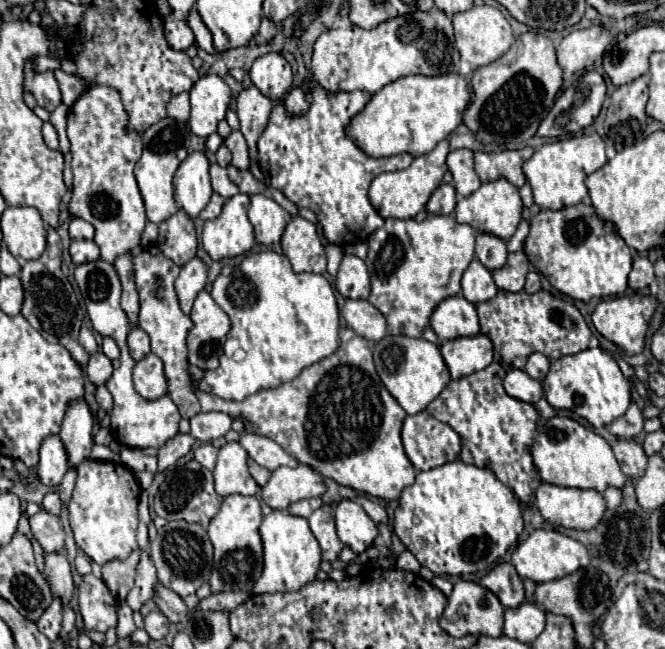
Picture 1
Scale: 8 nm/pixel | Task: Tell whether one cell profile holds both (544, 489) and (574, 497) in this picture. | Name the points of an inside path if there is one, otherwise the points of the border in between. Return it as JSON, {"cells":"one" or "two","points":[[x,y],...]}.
{"cells":"one","points":[[555,493]]}

